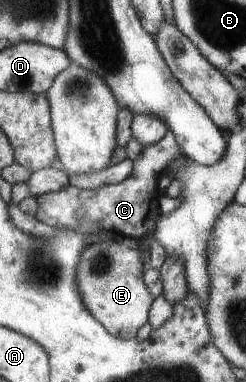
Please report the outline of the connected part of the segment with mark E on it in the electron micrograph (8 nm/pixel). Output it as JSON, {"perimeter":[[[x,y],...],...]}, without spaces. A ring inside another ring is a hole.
{"perimeter":[[[122,237],[122,240],[121,244],[117,240],[112,240],[108,243],[90,245],[83,252],[78,268],[77,283],[87,307],[112,334],[120,338],[134,338],[138,328],[142,328],[148,322],[148,310],[150,310],[150,304],[154,302],[154,298],[148,292],[144,280],[140,278],[144,274],[145,268],[144,262],[136,248],[138,239]]]}

